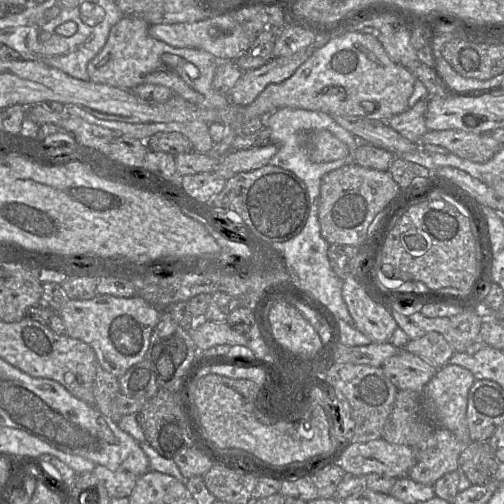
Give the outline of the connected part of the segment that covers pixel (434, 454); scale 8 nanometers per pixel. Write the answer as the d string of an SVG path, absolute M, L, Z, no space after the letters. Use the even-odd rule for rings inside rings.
M398 390L393 409L383 429L382 439L389 443L409 446L413 450L416 464L407 476L415 482L434 486L444 474L459 470L459 454L464 446L452 432L429 419L421 391Z

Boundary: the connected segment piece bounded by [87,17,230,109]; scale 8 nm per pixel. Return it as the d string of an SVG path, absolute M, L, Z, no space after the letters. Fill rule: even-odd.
M123 17L115 24L104 47L87 65L90 80L124 90L131 90L140 84L159 84L198 107L227 107L230 103L228 96L217 93L212 87L216 68L222 58L202 49L172 47L152 38L149 27L145 20L136 17Z

